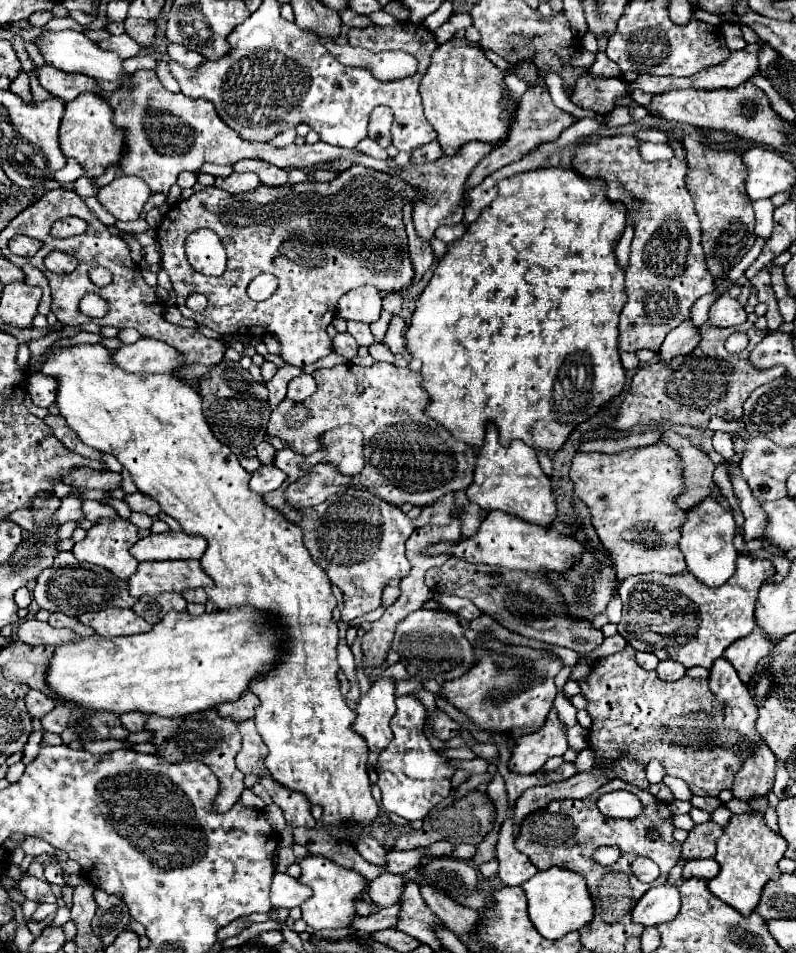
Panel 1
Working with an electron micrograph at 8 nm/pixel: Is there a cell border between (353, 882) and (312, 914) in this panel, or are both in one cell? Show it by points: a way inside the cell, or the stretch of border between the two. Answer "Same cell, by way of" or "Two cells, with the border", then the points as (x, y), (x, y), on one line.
Same cell, by way of (331, 913)

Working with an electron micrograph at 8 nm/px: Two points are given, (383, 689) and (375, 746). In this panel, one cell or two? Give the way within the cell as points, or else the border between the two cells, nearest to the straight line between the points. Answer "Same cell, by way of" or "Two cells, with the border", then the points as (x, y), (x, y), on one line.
Same cell, by way of (370, 735)

